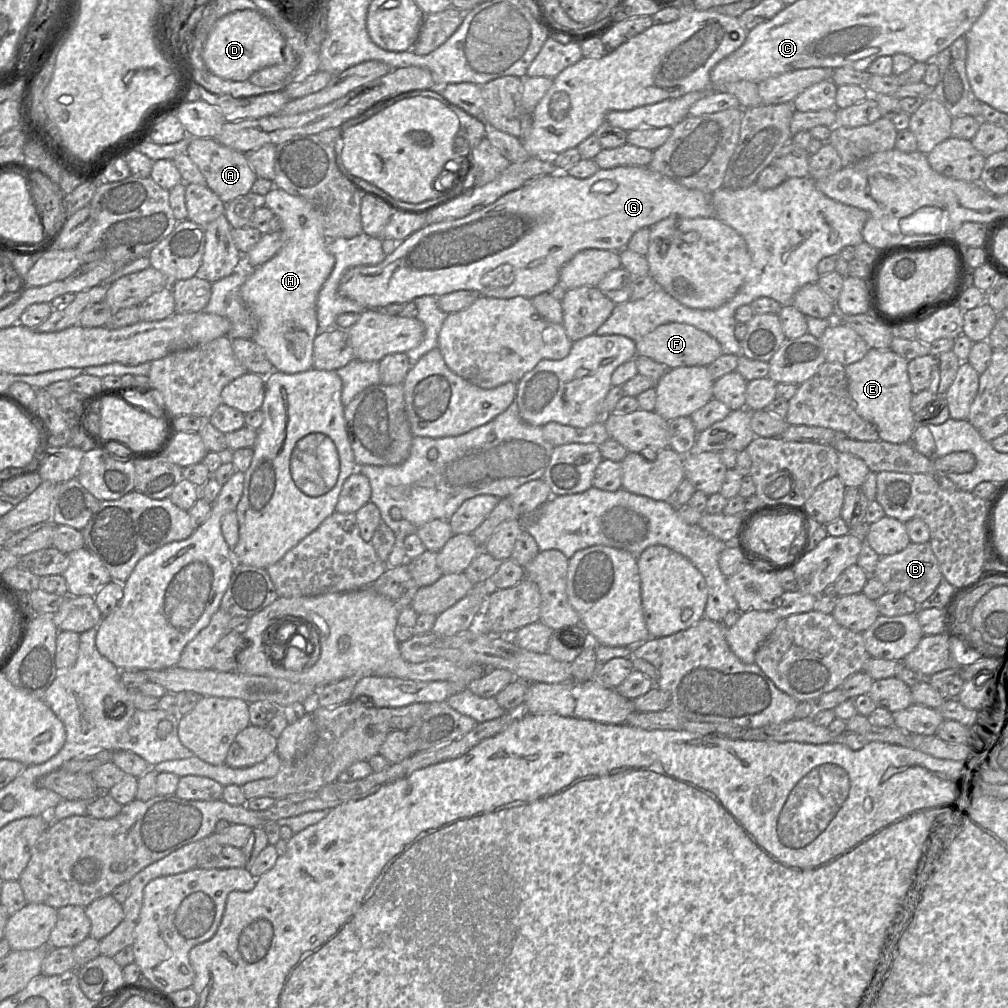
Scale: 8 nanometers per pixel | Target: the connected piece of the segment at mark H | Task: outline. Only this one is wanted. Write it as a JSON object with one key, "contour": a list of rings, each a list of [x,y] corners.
{"contour":[[[273,187],[265,195],[265,207],[280,219],[283,246],[270,260],[250,269],[241,287],[241,297],[257,319],[252,340],[264,349],[274,371],[295,374],[313,368],[313,342],[318,334],[317,297],[335,258],[328,251],[323,214],[311,202]]]}

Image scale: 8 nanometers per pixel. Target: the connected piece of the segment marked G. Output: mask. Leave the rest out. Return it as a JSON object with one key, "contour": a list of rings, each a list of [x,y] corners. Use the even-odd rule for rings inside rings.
{"contour":[[[619,166],[611,169],[599,169],[594,175],[585,179],[576,178],[563,172],[556,172],[552,175],[537,177],[521,188],[510,191],[494,203],[465,217],[423,226],[404,240],[399,241],[396,249],[392,253],[387,254],[380,263],[376,265],[355,266],[348,269],[341,278],[339,293],[359,303],[365,309],[380,309],[389,304],[406,304],[420,296],[440,297],[459,290],[474,290],[485,297],[509,299],[522,296],[531,299],[543,292],[549,292],[557,285],[562,267],[578,252],[585,249],[605,249],[619,252],[626,248],[635,232],[644,227],[651,227],[671,215],[684,218],[714,217],[711,194],[682,186],[672,179],[651,170],[648,166]]]}

